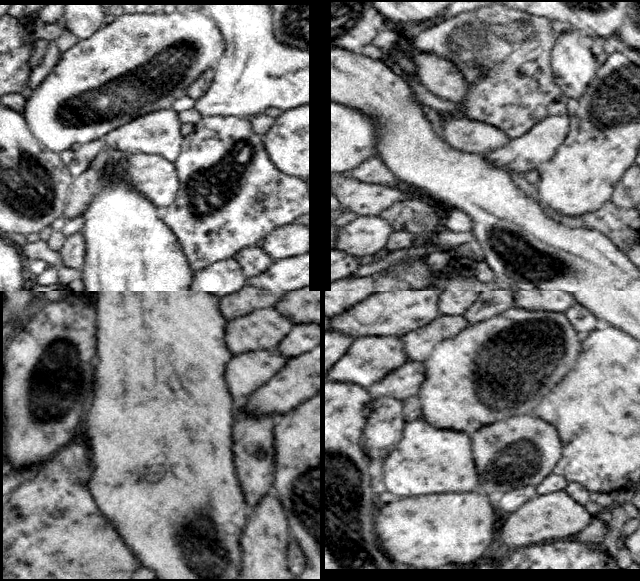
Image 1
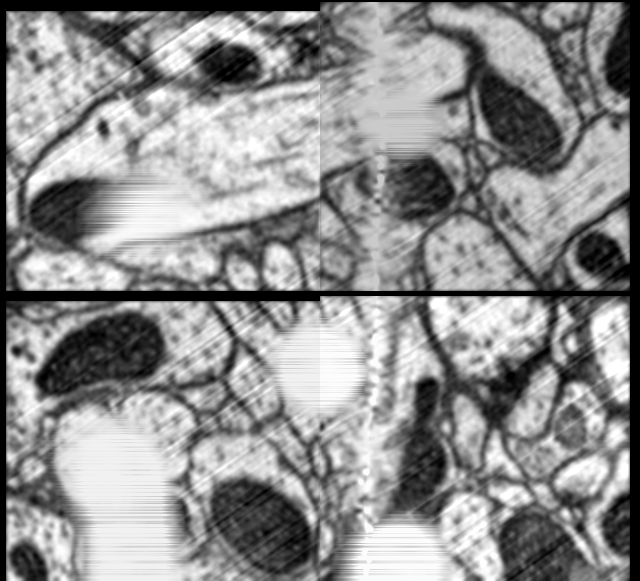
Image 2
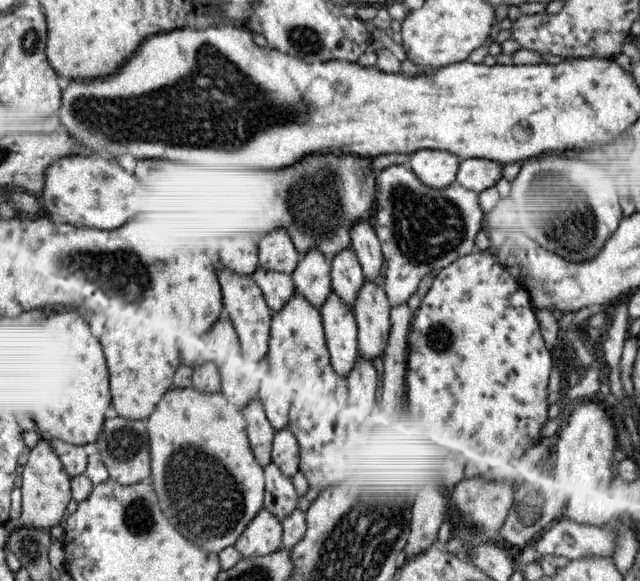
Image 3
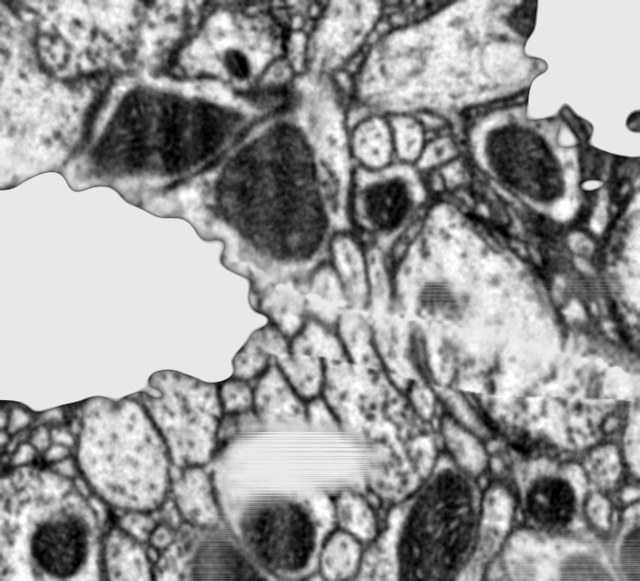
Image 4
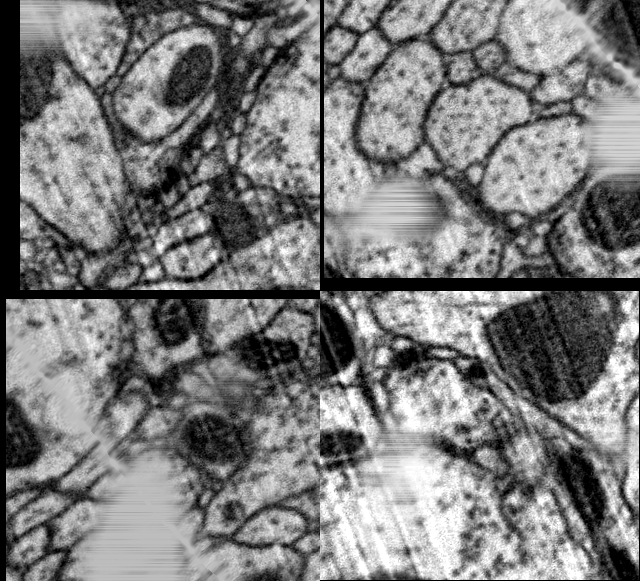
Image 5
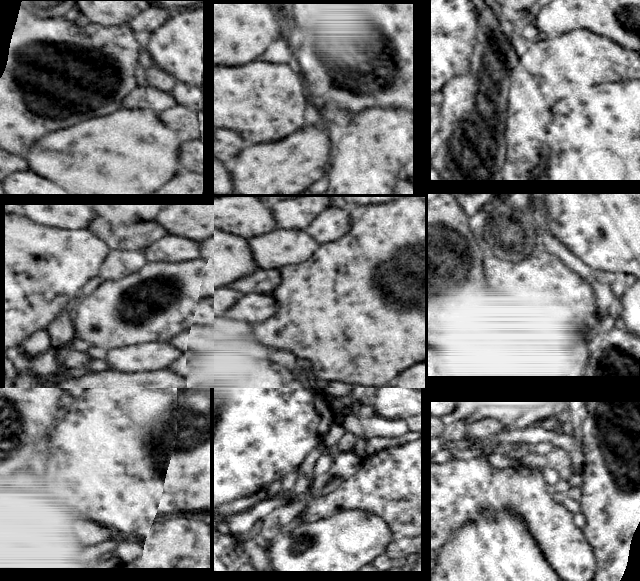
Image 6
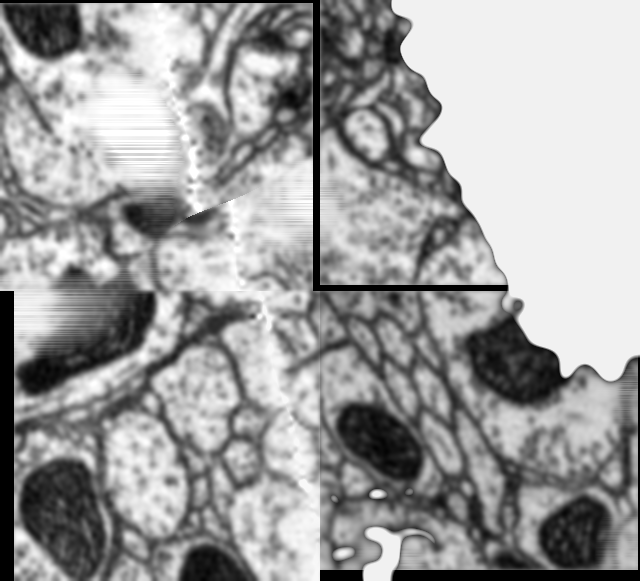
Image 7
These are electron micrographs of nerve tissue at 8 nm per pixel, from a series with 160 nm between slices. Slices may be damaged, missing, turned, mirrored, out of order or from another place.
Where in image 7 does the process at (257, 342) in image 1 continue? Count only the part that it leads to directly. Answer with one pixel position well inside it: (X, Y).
(285, 296)

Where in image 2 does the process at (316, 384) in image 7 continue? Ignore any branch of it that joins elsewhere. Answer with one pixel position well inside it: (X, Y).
(245, 317)

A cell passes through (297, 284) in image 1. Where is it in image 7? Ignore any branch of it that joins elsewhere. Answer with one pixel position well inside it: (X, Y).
(398, 385)

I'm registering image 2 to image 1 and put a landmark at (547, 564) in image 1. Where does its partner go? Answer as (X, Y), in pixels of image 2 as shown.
(68, 566)

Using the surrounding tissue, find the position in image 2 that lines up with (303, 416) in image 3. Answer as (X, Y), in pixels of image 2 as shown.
(320, 433)

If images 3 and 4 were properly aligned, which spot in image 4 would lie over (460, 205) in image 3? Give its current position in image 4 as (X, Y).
(415, 168)

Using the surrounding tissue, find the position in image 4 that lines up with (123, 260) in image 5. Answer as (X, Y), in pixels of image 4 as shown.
(381, 79)

